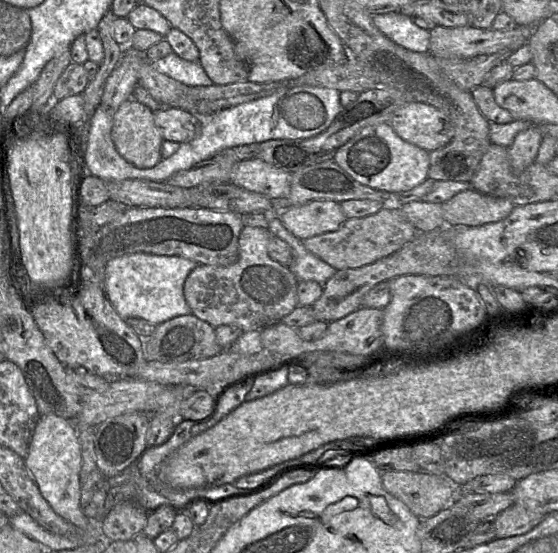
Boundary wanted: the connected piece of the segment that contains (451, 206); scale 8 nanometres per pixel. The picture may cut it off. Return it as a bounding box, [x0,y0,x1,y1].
[442,190,514,227]

